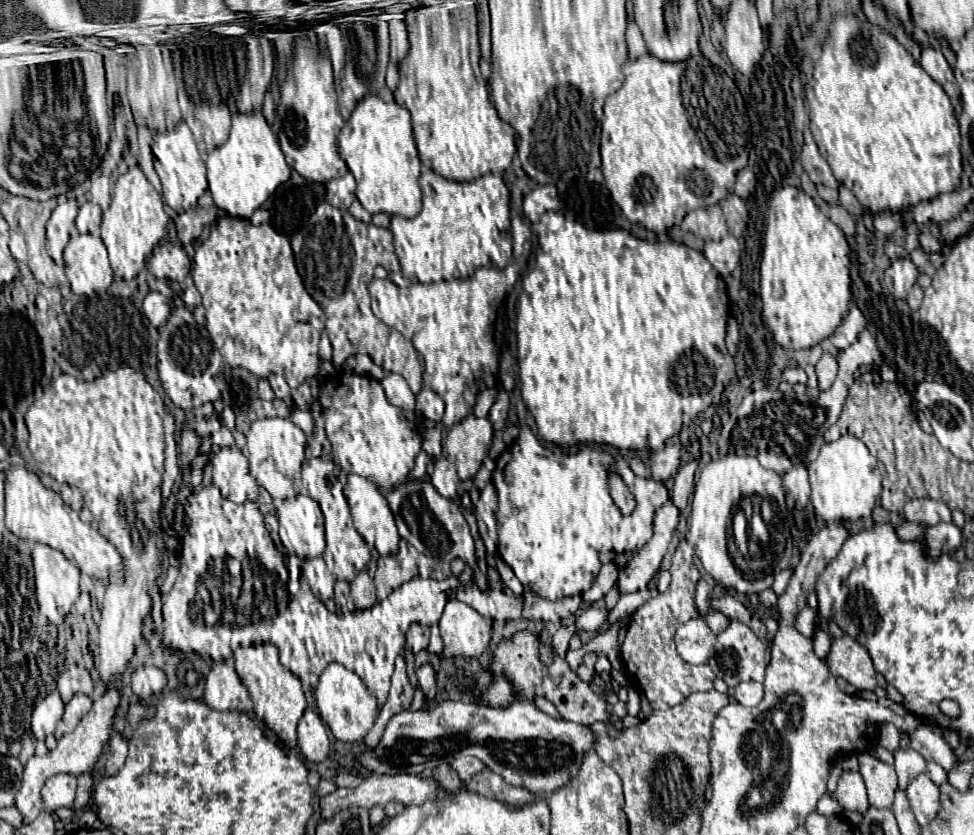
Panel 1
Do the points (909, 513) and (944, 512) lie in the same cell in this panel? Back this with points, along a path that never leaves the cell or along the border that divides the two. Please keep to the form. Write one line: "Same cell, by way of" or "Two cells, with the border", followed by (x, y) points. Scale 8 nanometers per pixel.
Same cell, by way of (923, 518), (933, 505)

